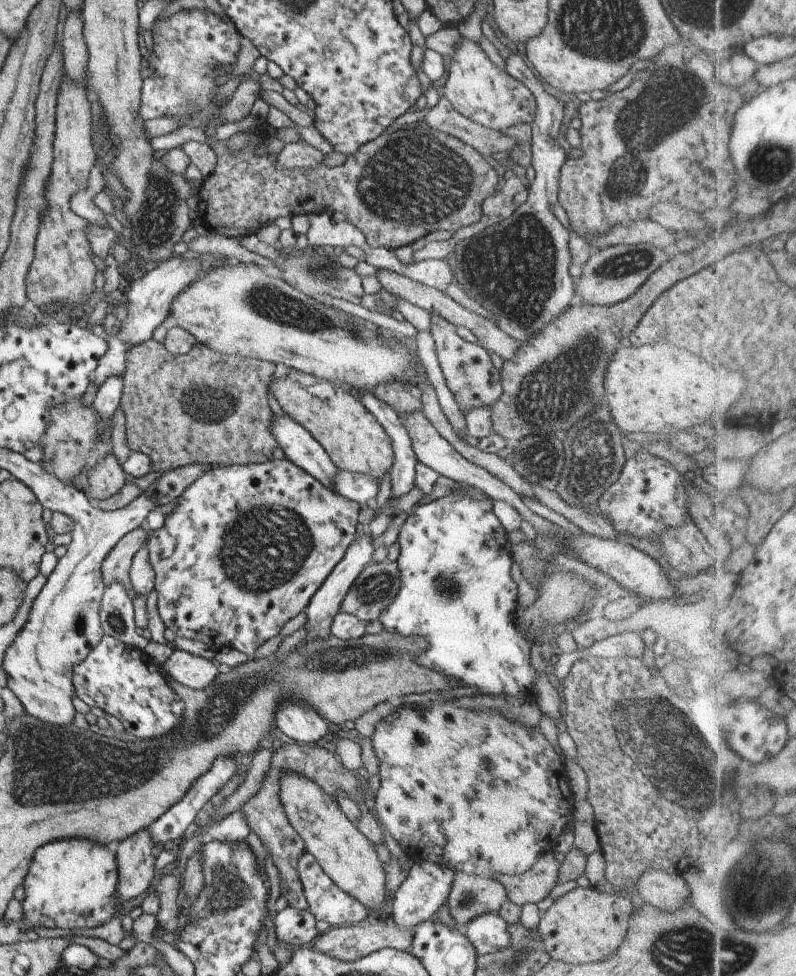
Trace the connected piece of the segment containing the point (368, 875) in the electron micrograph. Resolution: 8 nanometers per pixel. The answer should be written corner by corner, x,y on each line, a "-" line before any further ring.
284,772
280,776
280,800
292,828
302,837
305,850
314,856
338,888
352,898
358,898
362,906
376,915
385,905
388,894
383,863
376,854
373,842
344,814
335,798
324,794
316,782
302,774

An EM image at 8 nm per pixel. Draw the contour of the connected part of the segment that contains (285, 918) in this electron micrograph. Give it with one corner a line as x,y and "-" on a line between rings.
290,906
278,910
273,920
278,942
300,947
312,945
319,932
316,922
310,911
301,911

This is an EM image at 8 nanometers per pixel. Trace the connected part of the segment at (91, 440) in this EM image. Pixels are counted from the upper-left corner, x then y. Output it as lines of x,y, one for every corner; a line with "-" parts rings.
83,396
70,400
52,408
50,410
50,424
46,426
46,432
42,436
42,440
38,445
43,447
43,456
40,460
40,466
44,470
48,470
50,474
54,474
58,480
62,480
64,484
73,486
74,478
78,478
80,474
89,474
90,470
102,462
108,454
112,453
112,422
110,428
104,430
102,438
98,438
98,412
94,410
93,404
85,405

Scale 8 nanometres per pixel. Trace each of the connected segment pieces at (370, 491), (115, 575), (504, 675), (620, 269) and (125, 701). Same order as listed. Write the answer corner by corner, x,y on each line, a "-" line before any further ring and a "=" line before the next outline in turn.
338,470
338,474
332,480
334,491
343,497
346,497
360,506
373,504
380,488
380,482
364,476
364,474
351,473
350,471
=
145,525
138,527
136,530
127,532
116,546
106,555
102,561
101,573
105,584
105,588
112,586
112,584
119,584
122,586
130,598
136,598
136,592
132,588
130,580
130,567
132,558
146,542
=
453,494
421,504
404,521
397,541
400,545
400,556
396,561
400,590
394,602
378,618
384,631
428,638
430,646
418,658
414,656
414,660
456,680
460,686
476,688
480,695
505,694
510,703
515,695
524,693
529,699
534,696
537,672
530,662
528,638
518,632
512,616
519,592
510,574
514,560
507,532
494,514
493,502
488,497
478,500
466,494
=
652,243
618,244
593,251
582,265
582,276
575,280
576,302
608,306
626,300
656,272
670,256
=
103,635
102,640
95,646
84,662
74,666
72,682
77,697
89,707
97,707
112,716
116,716
125,730
136,738
164,738
166,734
174,734
182,726
184,702
174,688
170,686
166,677
156,662
148,653
139,648
132,648
113,636

